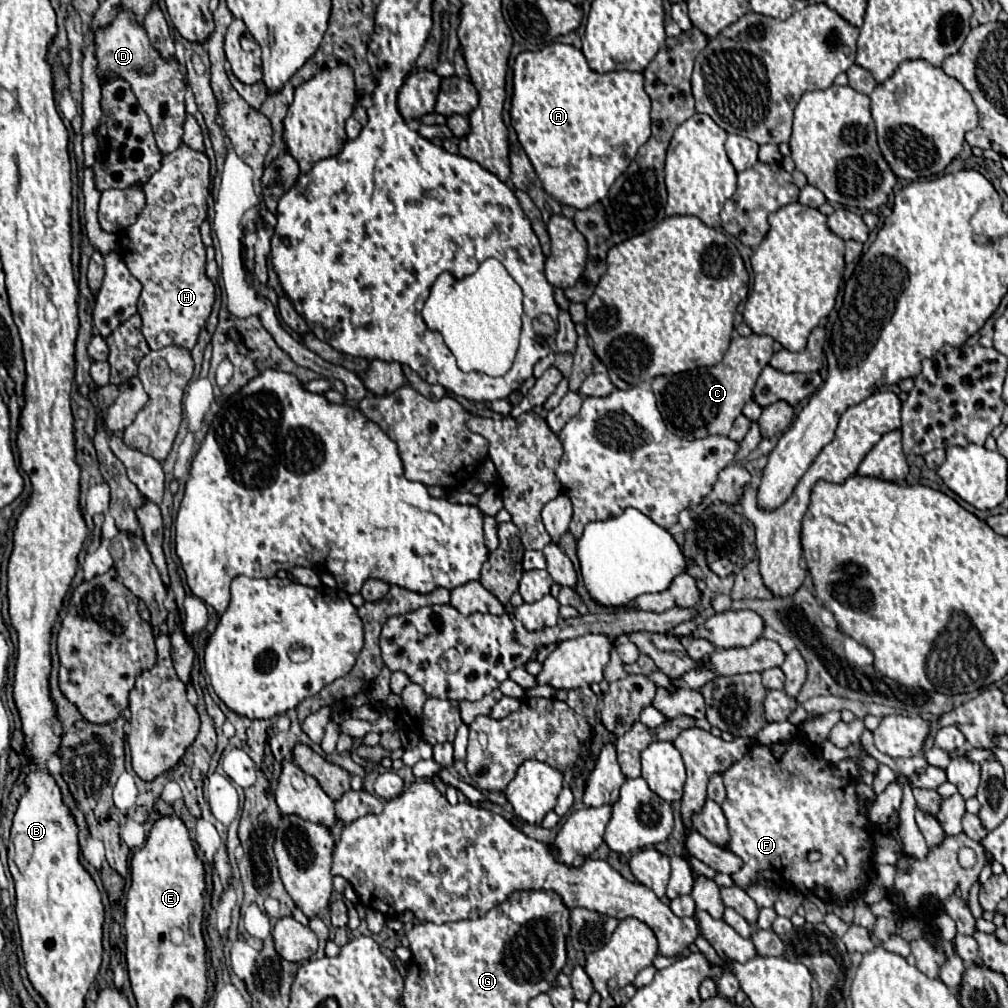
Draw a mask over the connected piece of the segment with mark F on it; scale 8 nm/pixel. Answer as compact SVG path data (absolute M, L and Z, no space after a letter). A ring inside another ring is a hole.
M795 737L789 743L753 745L741 761L723 773L723 781L727 789L723 813L731 835L727 849L743 859L743 869L733 875L741 889L753 881L765 879L775 881L775 887L795 887L801 893L819 885L827 889L833 899L849 899L855 893L863 895L865 881L859 875L863 873L863 863L871 863L877 827L867 819L867 807L857 799L855 783L833 777L827 769L827 761L815 753L815 747L809 741ZM809 851L819 851L821 859L817 863L809 863ZM837 853L845 857L845 869L839 869L833 861Z

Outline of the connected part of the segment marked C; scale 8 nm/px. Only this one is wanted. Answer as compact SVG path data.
M735 333L723 361L713 367L699 367L675 375L659 375L651 381L651 389L657 397L659 411L667 421L667 427L685 439L699 439L709 435L729 435L729 429L737 415L741 415L745 403L753 399L753 387L773 355L773 337L755 335L741 337Z

